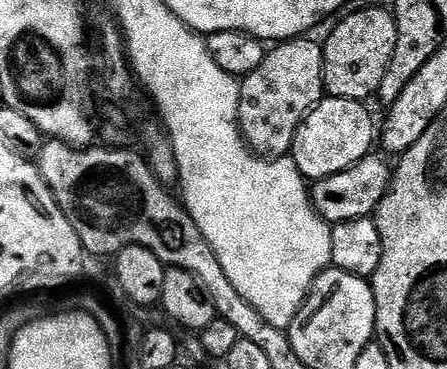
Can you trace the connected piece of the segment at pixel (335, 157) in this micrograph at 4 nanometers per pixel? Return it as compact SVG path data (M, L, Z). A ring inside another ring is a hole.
M336 98L322 99L301 121L297 127L297 133L293 139L293 151L291 159L295 167L305 177L306 181L322 180L331 174L339 174L351 166L358 164L364 156L370 155L372 146L375 144L375 120L369 117L366 105L360 100L339 100Z

